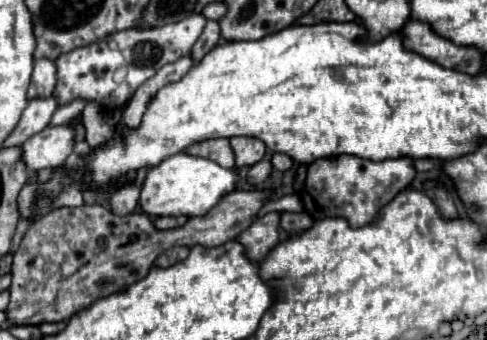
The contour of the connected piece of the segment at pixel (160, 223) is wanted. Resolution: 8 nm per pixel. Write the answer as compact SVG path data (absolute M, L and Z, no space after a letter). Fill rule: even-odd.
M180 216L180 218L156 218L156 220L154 220L154 226L156 226L158 230L172 230L172 228L182 226L184 222L186 222L184 216Z

